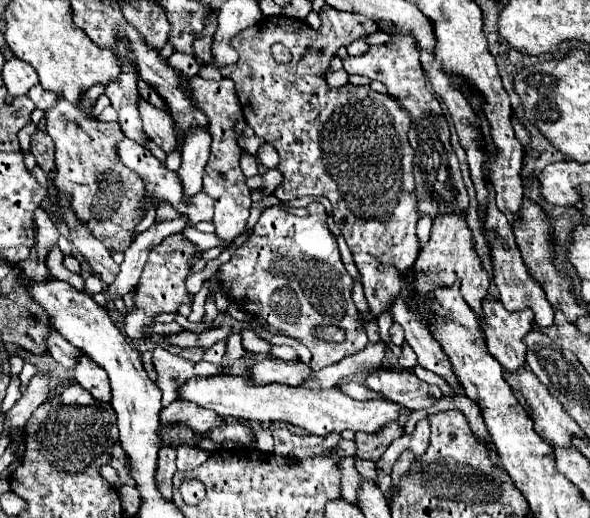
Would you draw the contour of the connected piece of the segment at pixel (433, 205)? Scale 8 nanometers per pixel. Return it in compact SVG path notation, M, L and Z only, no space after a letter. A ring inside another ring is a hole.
M391 35L391 41L385 45L371 45L363 55L347 55L343 59L343 69L353 75L365 75L373 81L379 81L387 87L387 95L397 99L401 107L411 115L411 127L407 131L409 145L413 147L413 177L417 185L417 211L419 217L431 217L445 213L465 213L469 207L469 195L459 171L457 155L449 143L449 125L443 115L439 99L427 89L425 71L419 61L419 51L405 35Z

